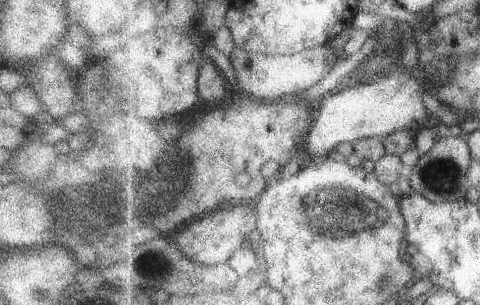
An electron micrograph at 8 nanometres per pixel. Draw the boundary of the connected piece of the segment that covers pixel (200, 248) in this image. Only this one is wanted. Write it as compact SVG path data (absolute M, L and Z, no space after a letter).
M255 203L240 204L229 210L216 210L209 213L205 220L195 220L191 228L183 228L183 234L175 236L175 244L179 244L179 248L191 256L191 260L201 260L207 262L207 265L227 263L235 250L239 250L243 244L249 244L249 236L258 230L258 220Z

